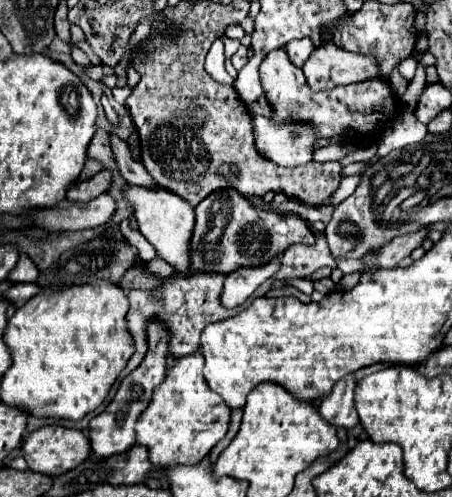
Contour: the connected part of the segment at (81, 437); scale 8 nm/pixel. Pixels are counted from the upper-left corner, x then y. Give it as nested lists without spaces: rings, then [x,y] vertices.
[[[45,425],[45,427],[29,433],[29,437],[21,445],[21,451],[23,451],[23,457],[31,471],[45,473],[45,475],[61,475],[65,471],[71,471],[73,467],[77,467],[91,455],[91,441],[85,435],[85,431],[81,431],[81,429]]]

